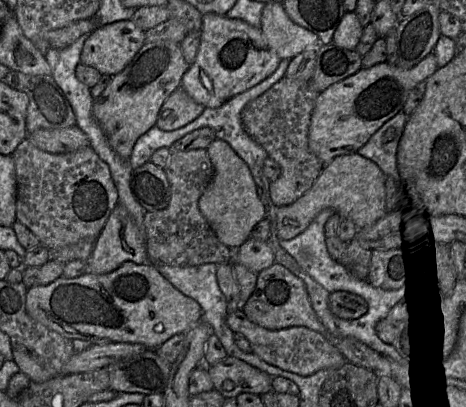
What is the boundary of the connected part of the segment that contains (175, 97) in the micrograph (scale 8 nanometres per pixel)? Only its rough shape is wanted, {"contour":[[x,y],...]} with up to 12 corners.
{"contour":[[179,87],[161,106],[155,126],[177,130],[204,110]]}

